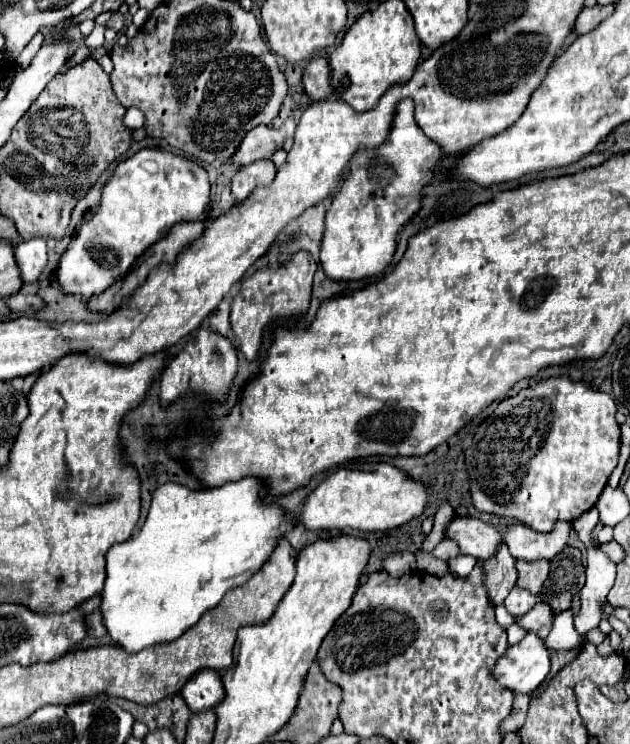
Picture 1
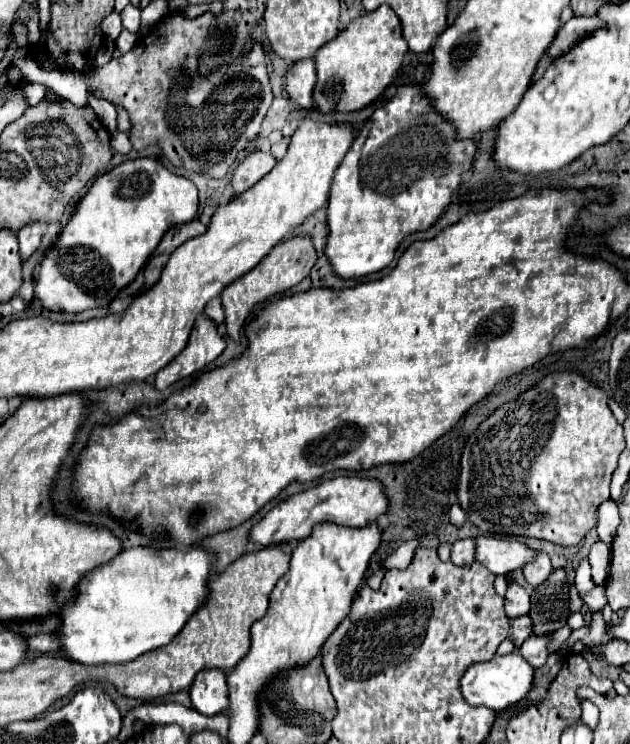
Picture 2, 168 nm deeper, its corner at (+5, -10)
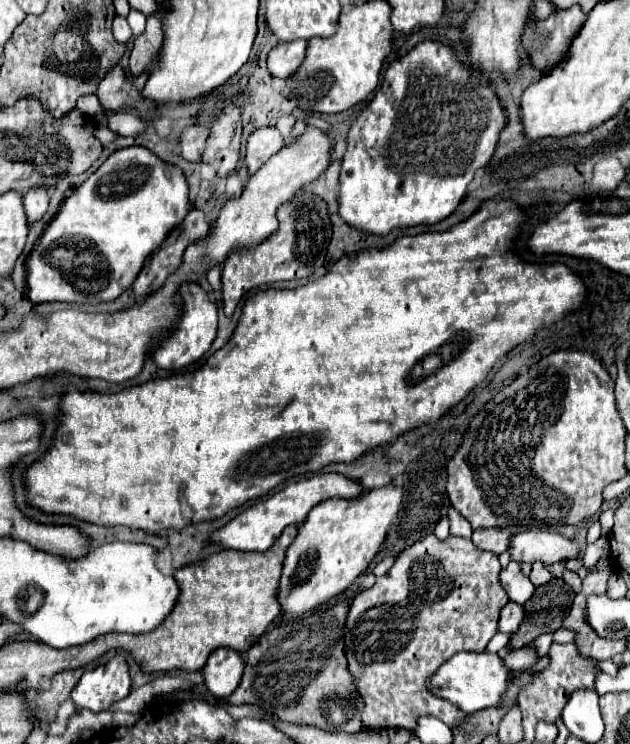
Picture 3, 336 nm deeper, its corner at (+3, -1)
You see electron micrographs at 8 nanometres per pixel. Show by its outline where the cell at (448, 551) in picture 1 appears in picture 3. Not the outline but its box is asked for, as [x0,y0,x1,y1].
[472,528,512,554]

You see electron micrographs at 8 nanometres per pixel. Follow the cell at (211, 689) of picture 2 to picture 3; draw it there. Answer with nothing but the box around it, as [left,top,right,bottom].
[204,648,244,698]

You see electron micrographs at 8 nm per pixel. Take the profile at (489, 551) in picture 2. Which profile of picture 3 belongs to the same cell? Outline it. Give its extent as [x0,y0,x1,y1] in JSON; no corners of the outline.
[510,530,580,564]

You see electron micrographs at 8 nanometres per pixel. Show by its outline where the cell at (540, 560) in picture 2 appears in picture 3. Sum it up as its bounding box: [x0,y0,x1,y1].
[530,562,552,586]

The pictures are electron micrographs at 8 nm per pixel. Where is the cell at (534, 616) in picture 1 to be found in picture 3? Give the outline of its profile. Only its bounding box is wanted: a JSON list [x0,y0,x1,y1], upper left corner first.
[498,602,524,634]

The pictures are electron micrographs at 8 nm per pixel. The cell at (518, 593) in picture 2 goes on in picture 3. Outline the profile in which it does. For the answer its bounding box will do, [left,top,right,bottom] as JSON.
[500,560,534,604]

